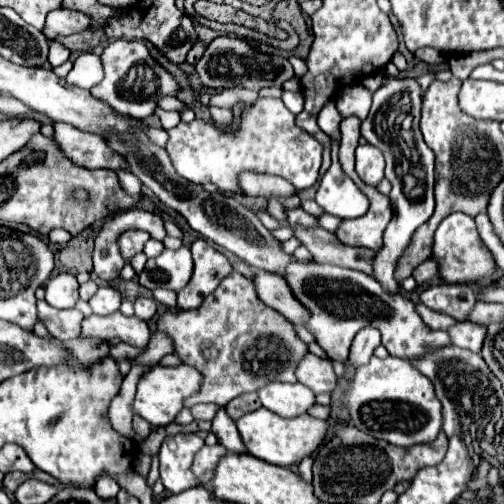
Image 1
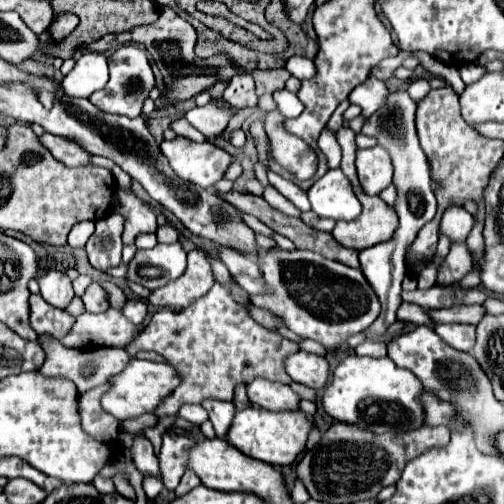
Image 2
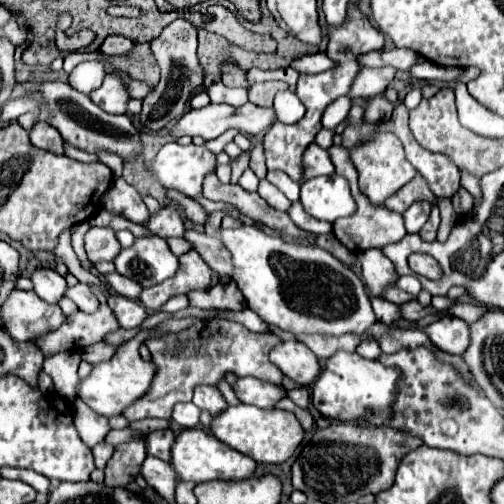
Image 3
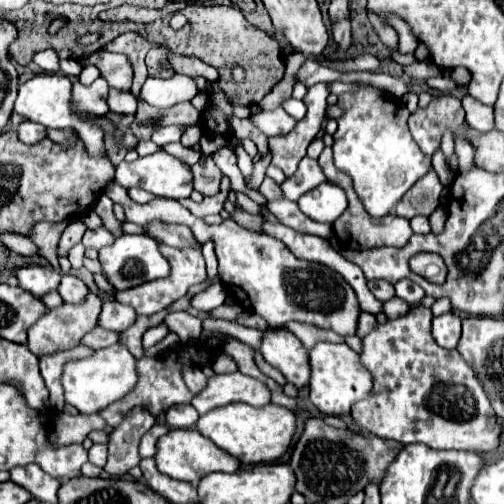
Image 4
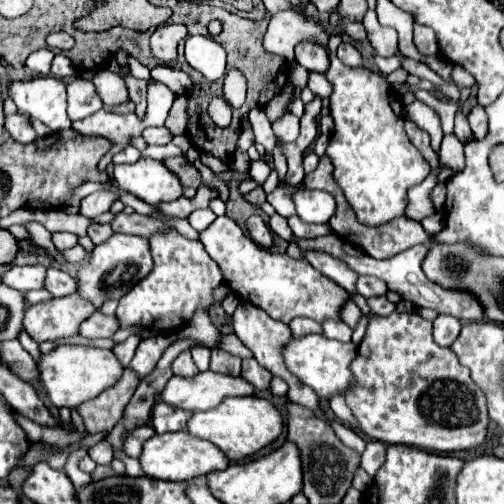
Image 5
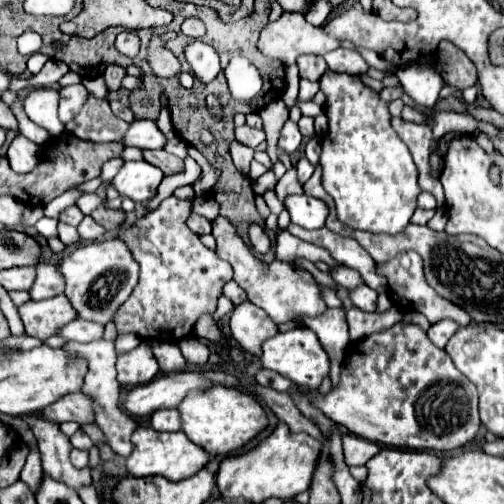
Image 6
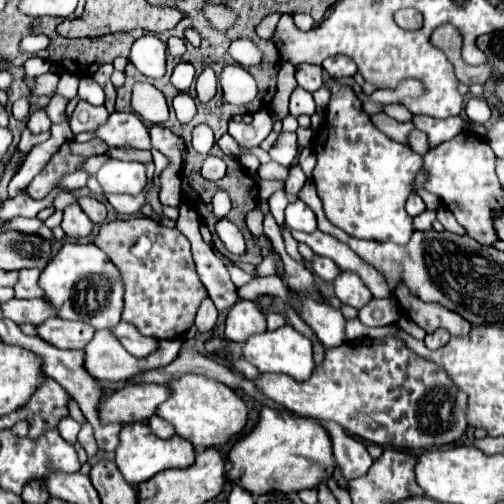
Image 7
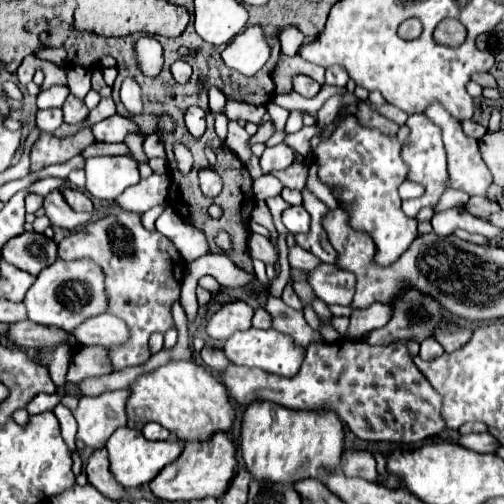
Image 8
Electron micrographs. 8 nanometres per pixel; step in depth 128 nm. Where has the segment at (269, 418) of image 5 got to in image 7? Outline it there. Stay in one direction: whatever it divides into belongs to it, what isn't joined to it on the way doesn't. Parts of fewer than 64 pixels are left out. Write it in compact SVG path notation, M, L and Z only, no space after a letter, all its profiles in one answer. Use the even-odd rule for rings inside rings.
M184 374L184 376L168 382L166 388L170 390L170 396L166 402L162 402L156 408L156 416L170 422L174 426L176 434L182 436L184 440L192 442L196 448L210 448L210 446L226 444L246 424L248 410L246 410L244 402L238 398L238 394L232 388L228 388L208 376Z

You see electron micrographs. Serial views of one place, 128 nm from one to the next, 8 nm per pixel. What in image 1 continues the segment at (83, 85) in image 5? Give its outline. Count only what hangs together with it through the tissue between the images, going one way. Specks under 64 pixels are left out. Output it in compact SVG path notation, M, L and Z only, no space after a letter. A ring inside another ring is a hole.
M140 40L110 42L102 52L102 64L104 64L104 80L90 92L98 100L106 102L118 114L144 120L154 112L160 96L178 92L178 82L174 80L174 76L166 72L158 62L154 62L146 44Z

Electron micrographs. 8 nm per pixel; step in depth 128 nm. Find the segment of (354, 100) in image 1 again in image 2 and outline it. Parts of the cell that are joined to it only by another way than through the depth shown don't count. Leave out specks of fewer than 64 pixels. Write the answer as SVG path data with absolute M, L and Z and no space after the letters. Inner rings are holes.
M344 100L338 108L336 108L336 112L330 116L330 120L328 120L328 124L326 124L326 128L330 130L330 132L338 132L340 128L342 128L342 114L344 114L344 110L350 106L350 102L348 100Z

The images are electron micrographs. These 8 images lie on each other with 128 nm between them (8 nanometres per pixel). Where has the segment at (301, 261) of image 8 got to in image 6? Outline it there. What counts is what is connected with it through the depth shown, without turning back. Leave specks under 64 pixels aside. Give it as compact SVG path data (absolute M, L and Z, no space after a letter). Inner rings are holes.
M344 266L332 268L332 270L330 270L330 276L336 280L336 284L340 284L340 286L344 286L344 288L348 288L348 290L362 284L360 274L354 272L354 270L350 270L350 268L344 268Z

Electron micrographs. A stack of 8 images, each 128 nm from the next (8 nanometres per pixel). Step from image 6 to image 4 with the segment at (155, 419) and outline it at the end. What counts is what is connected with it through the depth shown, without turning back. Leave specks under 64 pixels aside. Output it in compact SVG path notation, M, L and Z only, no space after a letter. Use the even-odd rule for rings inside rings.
M176 404L176 406L170 406L164 416L166 416L168 428L192 428L200 414L192 404Z

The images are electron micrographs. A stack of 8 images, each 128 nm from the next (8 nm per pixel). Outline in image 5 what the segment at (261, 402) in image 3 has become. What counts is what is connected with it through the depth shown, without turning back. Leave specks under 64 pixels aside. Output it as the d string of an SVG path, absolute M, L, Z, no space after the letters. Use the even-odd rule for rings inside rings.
M200 372L198 376L184 378L172 376L160 392L160 400L182 410L210 410L218 406L226 396L250 396L254 386L240 376L226 376L216 372Z

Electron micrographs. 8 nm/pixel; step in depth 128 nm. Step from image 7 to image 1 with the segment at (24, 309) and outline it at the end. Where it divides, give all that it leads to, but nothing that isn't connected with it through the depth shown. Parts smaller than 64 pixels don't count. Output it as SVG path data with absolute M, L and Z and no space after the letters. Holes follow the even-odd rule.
M114 312L110 316L92 314L82 320L80 338L100 338L106 342L120 338L126 344L144 348L150 340L150 328L144 320L136 316L124 316L122 312Z

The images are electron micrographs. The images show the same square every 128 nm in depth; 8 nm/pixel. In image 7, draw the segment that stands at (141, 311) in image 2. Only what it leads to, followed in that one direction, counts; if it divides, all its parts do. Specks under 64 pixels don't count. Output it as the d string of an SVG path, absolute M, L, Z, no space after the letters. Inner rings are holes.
M48 318L36 326L38 336L56 348L78 348L82 350L94 336L94 328L86 322L72 322L62 318Z

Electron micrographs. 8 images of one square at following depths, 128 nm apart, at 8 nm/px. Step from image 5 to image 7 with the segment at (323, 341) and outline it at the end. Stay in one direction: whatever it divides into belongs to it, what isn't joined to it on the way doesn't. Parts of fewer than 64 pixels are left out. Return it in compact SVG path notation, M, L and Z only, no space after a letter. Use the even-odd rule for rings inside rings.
M288 324L274 332L262 332L262 334L250 336L242 346L242 356L250 364L254 364L260 372L280 372L280 374L292 376L294 380L308 380L314 366L312 342Z

